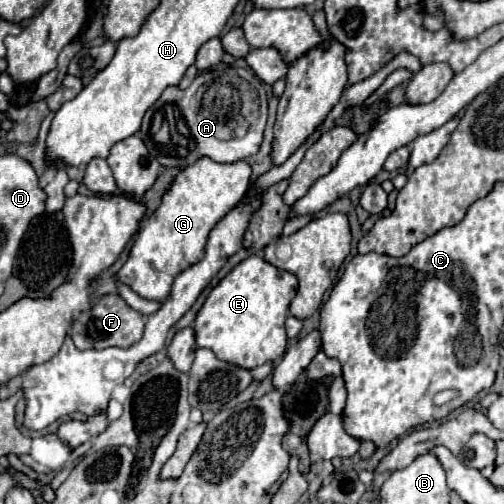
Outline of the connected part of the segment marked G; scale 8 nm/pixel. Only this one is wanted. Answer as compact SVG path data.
M199 158L195 164L181 168L169 190L161 196L159 208L143 222L125 264L117 272L119 280L141 298L155 302L167 300L175 276L203 258L209 232L237 206L249 182L251 166L245 160L221 164L211 158Z

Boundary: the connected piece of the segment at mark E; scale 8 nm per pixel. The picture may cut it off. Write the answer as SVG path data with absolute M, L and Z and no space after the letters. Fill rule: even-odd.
M253 254L239 262L207 296L195 318L197 346L209 348L219 360L253 370L265 362L275 362L285 354L285 318L295 298L297 276L275 268L263 256Z

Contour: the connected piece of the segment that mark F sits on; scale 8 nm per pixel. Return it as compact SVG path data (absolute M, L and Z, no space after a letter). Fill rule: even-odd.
M105 294L101 296L89 310L81 312L71 324L71 338L77 348L109 348L109 346L131 346L141 340L143 336L143 314L129 308L127 302L119 294Z

